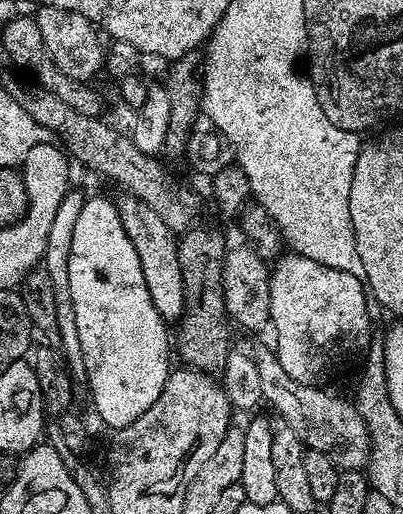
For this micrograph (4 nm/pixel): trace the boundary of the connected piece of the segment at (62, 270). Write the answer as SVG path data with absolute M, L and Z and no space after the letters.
M74 187L64 195L64 203L60 203L53 210L55 213L54 217L49 218L50 230L44 258L44 268L51 277L52 287L55 288L57 326L60 331L57 344L60 346L60 356L69 370L70 380L74 383L85 382L86 368L80 347L80 331L76 331L76 311L72 307L72 291L68 287L68 255L72 251L72 230L76 228L76 215L80 215L85 202L84 193L81 193L78 187Z

